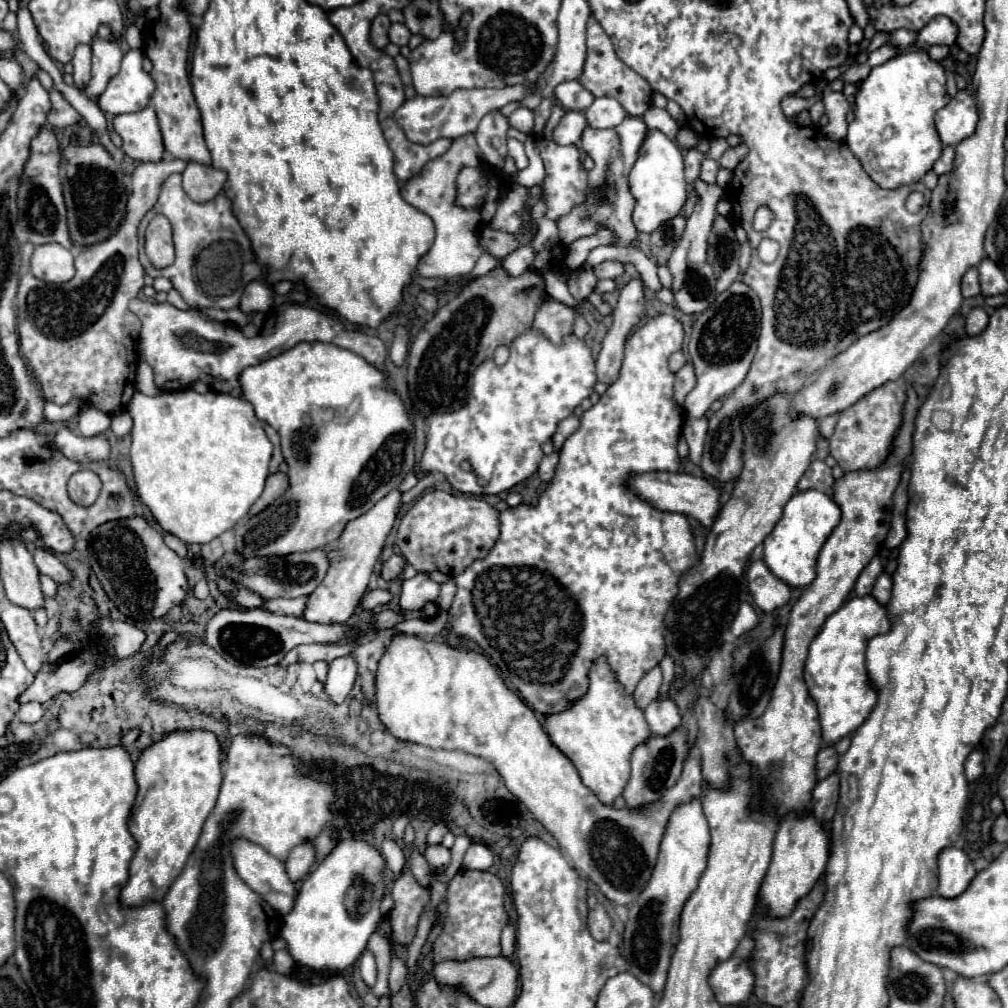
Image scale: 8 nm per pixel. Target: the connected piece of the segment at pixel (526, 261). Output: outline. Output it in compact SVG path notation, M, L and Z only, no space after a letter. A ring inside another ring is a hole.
M515 249L501 261L501 265L511 277L517 277L533 265L533 259L535 259L533 249Z

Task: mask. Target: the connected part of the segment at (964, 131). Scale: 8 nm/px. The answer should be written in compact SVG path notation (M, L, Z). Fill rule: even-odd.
M957 91L935 115L935 127L943 145L955 147L967 135L973 135L973 125L977 125L977 107L967 91Z

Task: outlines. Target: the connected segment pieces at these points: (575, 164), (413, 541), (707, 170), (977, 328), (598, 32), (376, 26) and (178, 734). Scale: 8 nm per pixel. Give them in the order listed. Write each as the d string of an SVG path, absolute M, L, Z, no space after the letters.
M553 107L553 113L547 121L545 133L541 137L539 143L539 151L541 151L541 159L545 163L545 183L541 187L531 187L531 199L527 203L527 213L525 213L525 225L529 225L529 209L539 201L545 199L547 203L547 217L549 219L557 219L559 215L567 215L567 211L571 211L571 207L575 207L575 203L583 203L585 199L585 189L587 189L587 171L581 165L581 153L575 145L567 145L567 147L559 147L553 139L551 139L551 131L553 127L559 123L559 119L565 115L565 111L561 107Z
M433 491L423 495L401 519L397 529L397 547L405 561L417 571L433 569L447 575L463 573L475 559L485 557L499 537L499 513L483 499Z
M705 159L705 161L703 161L703 167L701 167L701 179L703 179L707 185L715 185L717 171L719 171L717 161L713 161L713 159Z
M977 307L977 309L973 309L971 313L969 313L969 317L967 317L967 325L965 325L965 329L967 329L967 335L979 335L985 327L987 327L987 323L989 323L989 315L981 309L981 307Z
M591 15L587 23L587 61L583 67L583 75L579 77L579 83L589 89L595 97L615 97L623 109L633 115L641 117L651 107L651 87L647 87L647 81L641 75L635 75L617 55L611 43L611 37L603 31L599 21Z
M381 13L381 15L377 15L373 19L373 25L371 25L371 41L375 43L375 47L385 49L385 45L389 43L389 37L387 37L389 27L391 27L391 21L389 21L389 17L385 13Z
M205 729L171 731L141 751L135 779L139 793L129 817L129 831L139 847L131 861L131 879L119 897L127 907L143 905L149 899L161 901L189 859L221 789L221 743L215 733Z

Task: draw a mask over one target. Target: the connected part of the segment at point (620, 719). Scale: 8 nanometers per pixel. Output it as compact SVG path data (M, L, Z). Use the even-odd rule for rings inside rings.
M597 659L589 673L589 691L573 707L559 715L547 715L545 731L555 747L559 747L577 767L583 783L599 797L601 803L611 805L631 777L629 759L633 749L649 739L649 725L643 711L635 707L633 697L623 693L611 667L605 659Z

